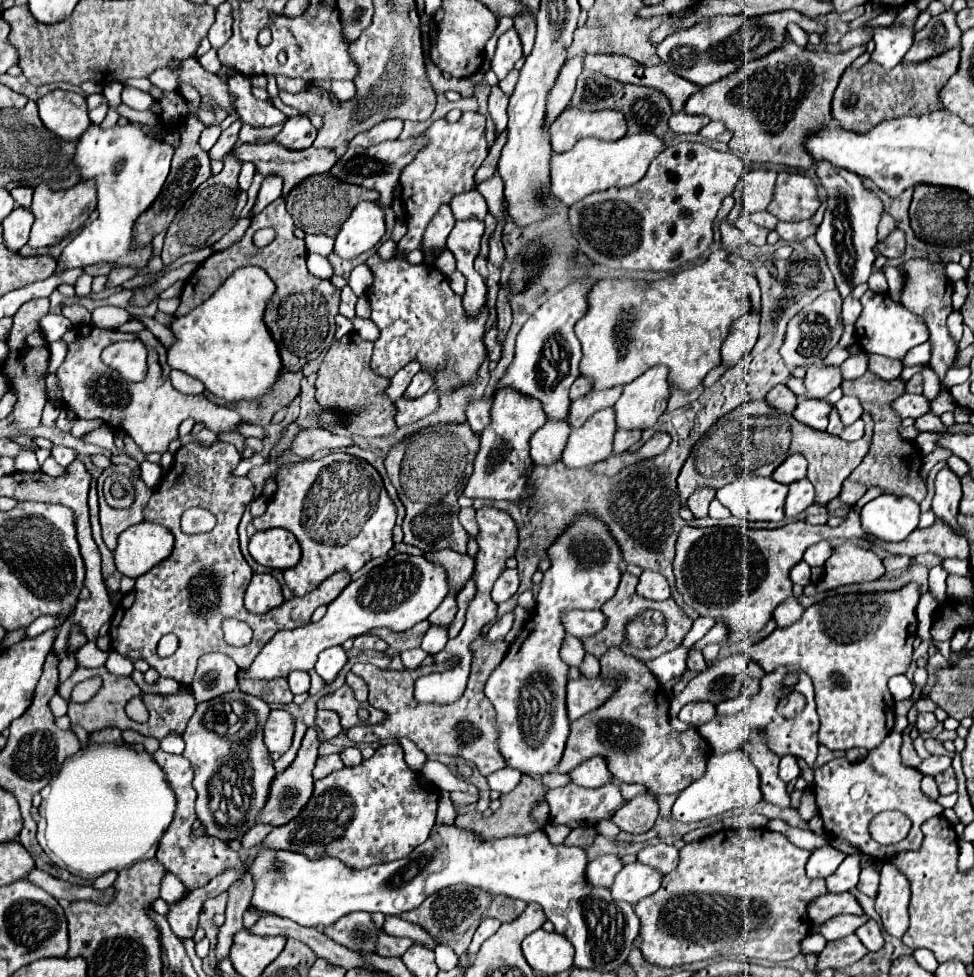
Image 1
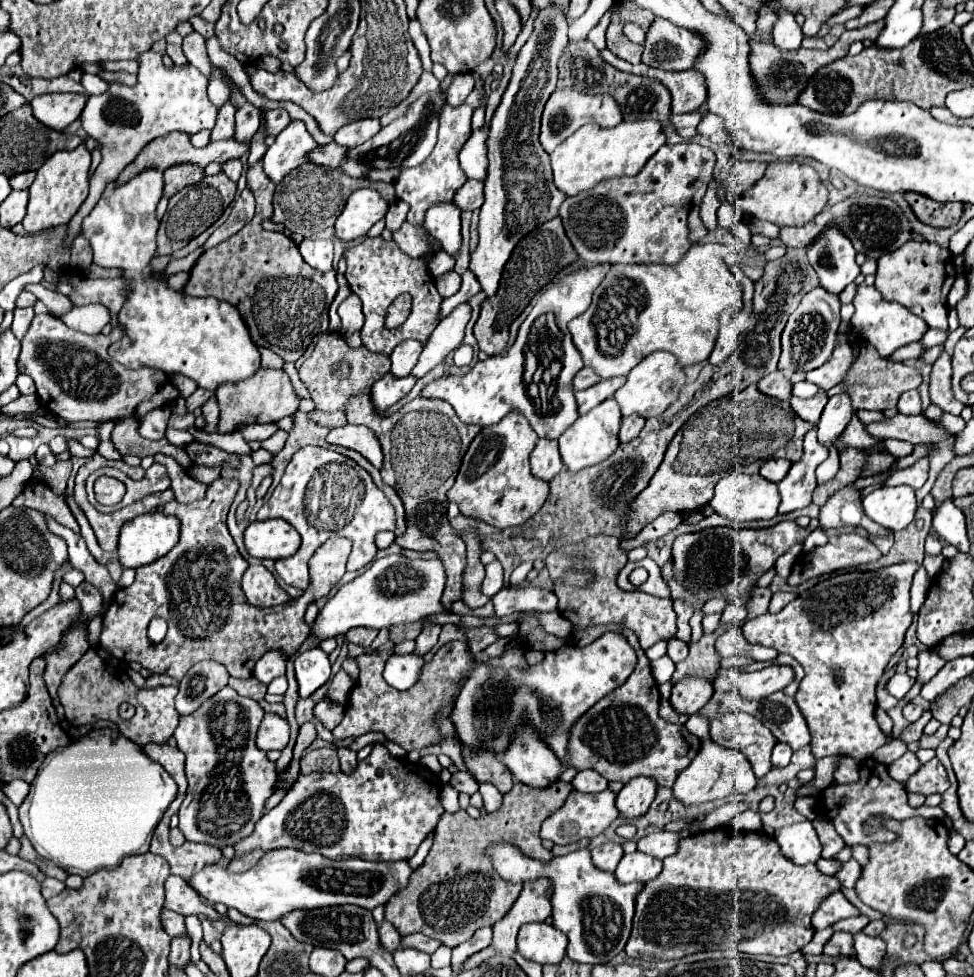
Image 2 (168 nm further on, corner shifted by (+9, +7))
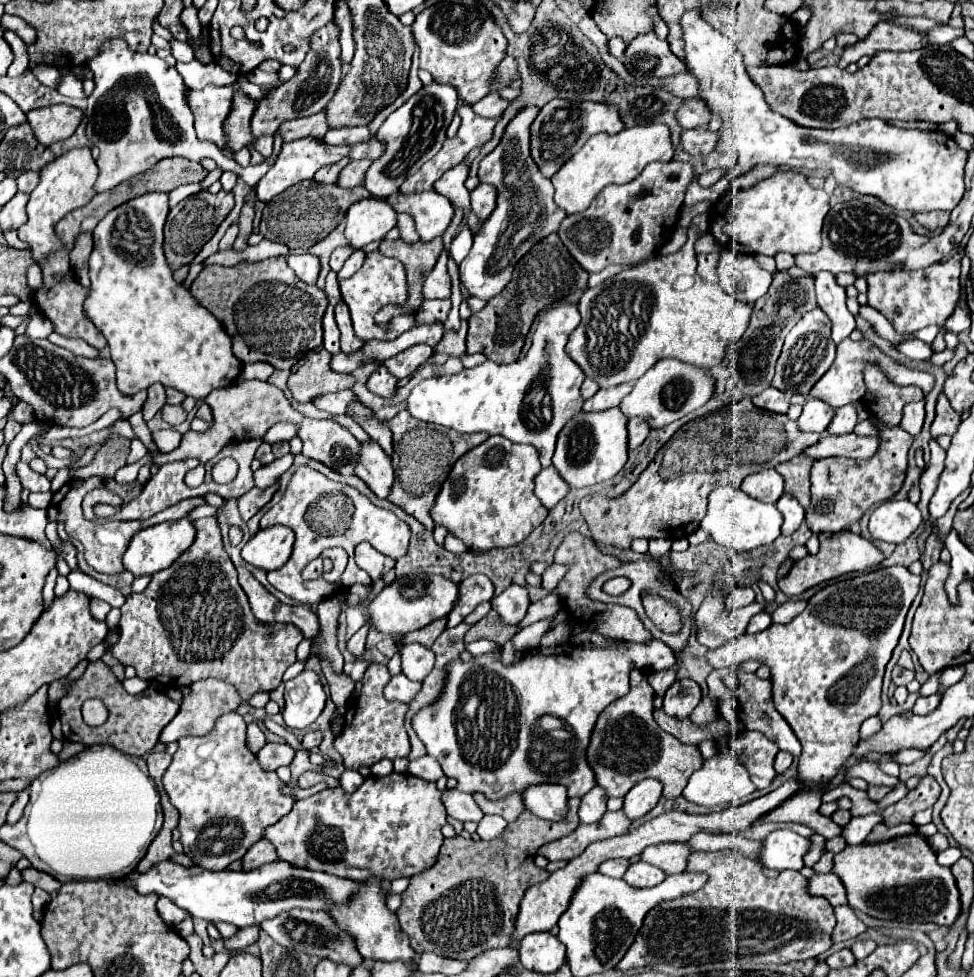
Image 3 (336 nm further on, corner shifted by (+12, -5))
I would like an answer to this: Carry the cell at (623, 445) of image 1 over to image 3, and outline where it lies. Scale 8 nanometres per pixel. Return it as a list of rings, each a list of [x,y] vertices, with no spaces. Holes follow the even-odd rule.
[[[633,417],[627,423],[627,431],[629,431],[629,449],[637,449],[649,433],[649,425],[641,417]]]

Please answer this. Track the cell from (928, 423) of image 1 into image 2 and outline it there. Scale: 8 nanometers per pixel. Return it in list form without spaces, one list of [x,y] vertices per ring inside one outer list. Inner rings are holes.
[[[898,413],[892,419],[882,419],[876,423],[866,425],[866,433],[874,437],[876,441],[886,441],[886,439],[900,439],[900,441],[910,441],[914,445],[918,443],[938,443],[946,437],[950,437],[942,425],[918,415],[902,415]]]

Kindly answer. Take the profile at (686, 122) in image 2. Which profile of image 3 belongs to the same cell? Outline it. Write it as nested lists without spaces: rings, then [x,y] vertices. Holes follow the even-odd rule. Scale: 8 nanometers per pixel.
[[[703,127],[687,129],[681,133],[681,147],[689,155],[711,153],[715,149],[715,141],[717,141],[717,133],[711,133]]]

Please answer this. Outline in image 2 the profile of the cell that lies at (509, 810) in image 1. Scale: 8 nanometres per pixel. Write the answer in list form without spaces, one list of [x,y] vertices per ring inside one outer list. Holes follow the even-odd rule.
[[[564,781],[550,785],[550,789],[530,789],[528,785],[516,783],[514,789],[504,795],[502,809],[496,813],[478,819],[472,819],[466,811],[444,813],[434,831],[434,845],[424,863],[410,875],[408,885],[394,893],[386,903],[386,921],[390,921],[402,937],[424,933],[442,941],[446,947],[456,947],[468,941],[480,927],[492,927],[510,911],[522,885],[502,879],[492,867],[486,849],[494,841],[504,841],[516,845],[526,857],[542,863],[552,861],[554,855],[540,843],[540,825],[564,805],[572,789],[574,787]]]

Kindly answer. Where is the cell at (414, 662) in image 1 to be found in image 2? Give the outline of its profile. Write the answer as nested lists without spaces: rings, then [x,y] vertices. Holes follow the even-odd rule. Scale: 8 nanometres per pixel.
[[[414,653],[390,655],[384,669],[386,683],[398,691],[406,691],[418,681],[422,667],[424,667],[424,659],[414,657]]]

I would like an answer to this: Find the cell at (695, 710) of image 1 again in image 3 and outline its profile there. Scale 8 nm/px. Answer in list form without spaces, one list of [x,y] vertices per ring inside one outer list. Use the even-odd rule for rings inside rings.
[[[681,679],[667,689],[663,697],[663,711],[675,719],[687,719],[701,699],[701,687],[691,679]]]

